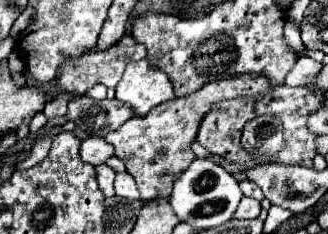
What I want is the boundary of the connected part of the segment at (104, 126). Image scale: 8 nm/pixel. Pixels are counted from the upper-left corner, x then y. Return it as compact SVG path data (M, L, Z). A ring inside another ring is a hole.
M84 94L84 96L74 96L68 102L68 112L64 118L74 122L88 136L102 138L102 134L108 134L108 132L120 128L132 116L134 116L132 110L128 110L128 106L124 106L124 102L94 100Z

